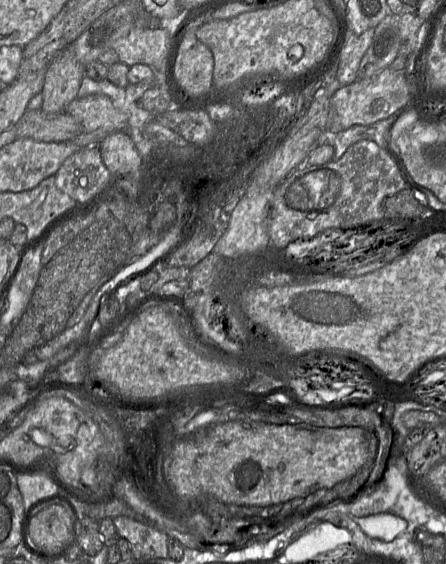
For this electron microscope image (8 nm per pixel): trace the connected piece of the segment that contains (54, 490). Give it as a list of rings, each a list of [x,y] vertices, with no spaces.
[[[47,469],[32,474],[16,474],[16,479],[23,498],[26,525],[26,519],[33,514],[32,508],[47,498],[59,494],[61,489],[53,473]]]

